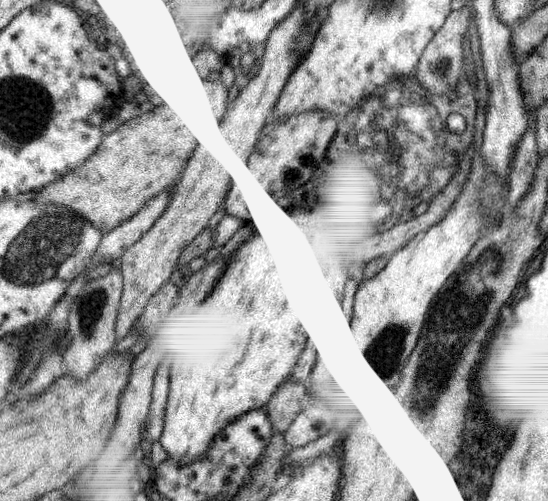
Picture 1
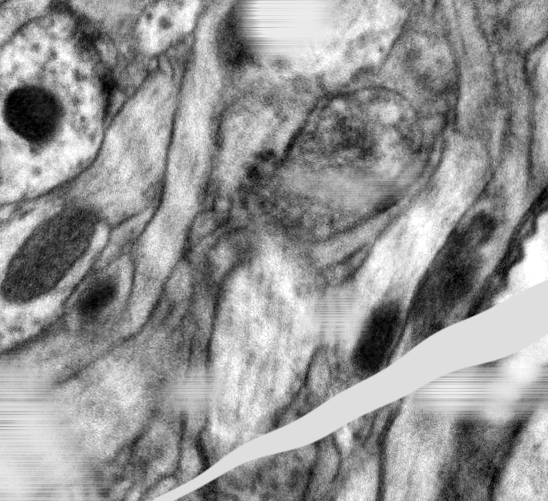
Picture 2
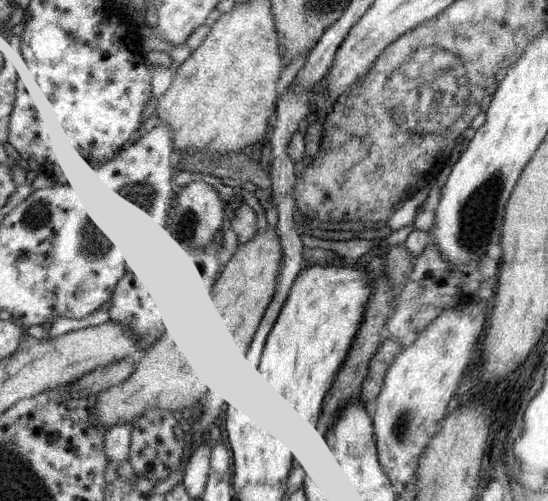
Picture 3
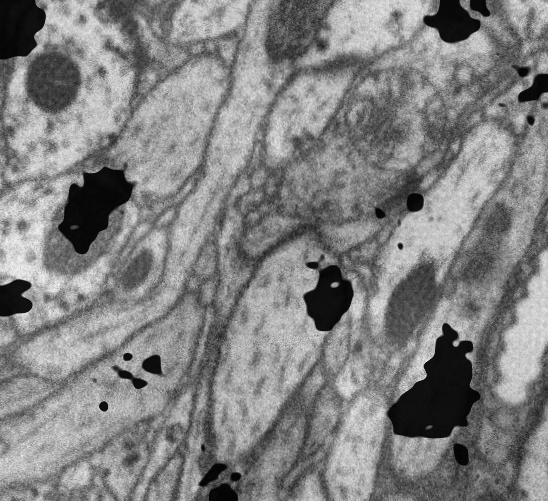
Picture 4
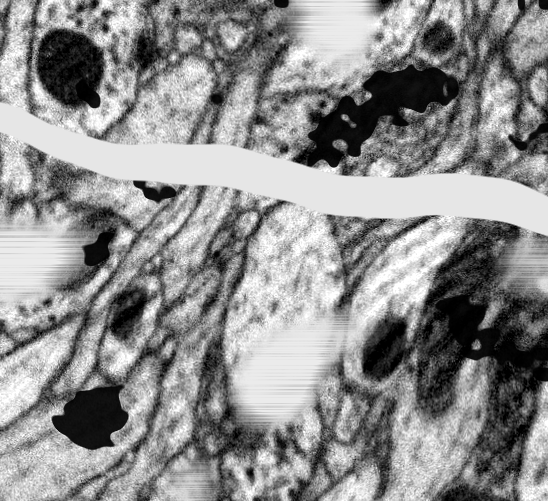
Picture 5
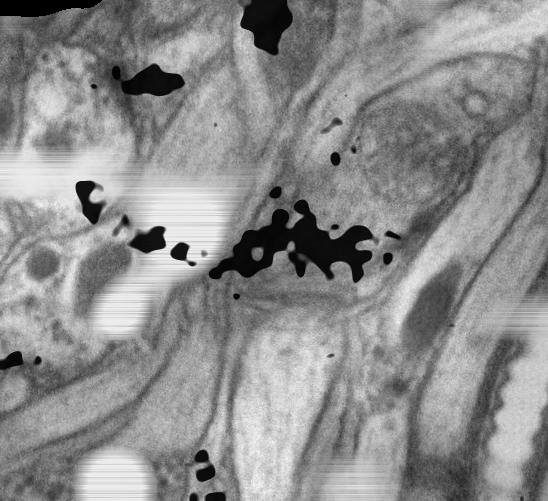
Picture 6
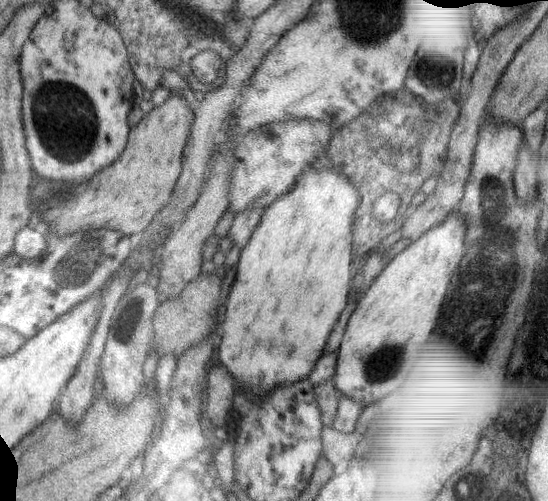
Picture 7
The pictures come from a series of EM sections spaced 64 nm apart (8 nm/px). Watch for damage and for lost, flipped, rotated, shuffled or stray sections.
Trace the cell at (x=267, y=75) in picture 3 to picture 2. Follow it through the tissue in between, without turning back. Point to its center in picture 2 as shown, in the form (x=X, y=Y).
(x=134, y=154)

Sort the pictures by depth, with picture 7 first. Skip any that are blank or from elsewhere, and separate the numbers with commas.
7, 5, 1, 2, 4, 6, 3

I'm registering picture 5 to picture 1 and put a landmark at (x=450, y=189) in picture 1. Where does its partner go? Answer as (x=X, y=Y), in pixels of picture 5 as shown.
(x=453, y=138)

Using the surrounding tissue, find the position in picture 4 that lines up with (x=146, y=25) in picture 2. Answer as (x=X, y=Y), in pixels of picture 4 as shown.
(x=192, y=9)

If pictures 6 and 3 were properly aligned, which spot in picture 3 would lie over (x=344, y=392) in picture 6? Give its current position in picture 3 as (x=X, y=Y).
(x=379, y=329)

